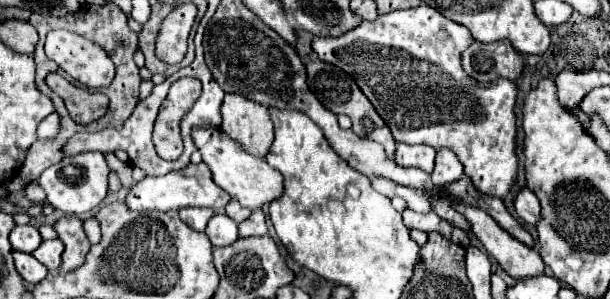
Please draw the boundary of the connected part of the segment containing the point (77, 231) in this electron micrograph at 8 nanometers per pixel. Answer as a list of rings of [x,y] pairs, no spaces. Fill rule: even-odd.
[[[76,216],[63,217],[56,221],[54,230],[58,232],[58,238],[64,242],[66,250],[62,254],[62,266],[58,268],[60,274],[74,272],[84,264],[84,258],[90,250],[90,242],[84,234],[82,220]]]

